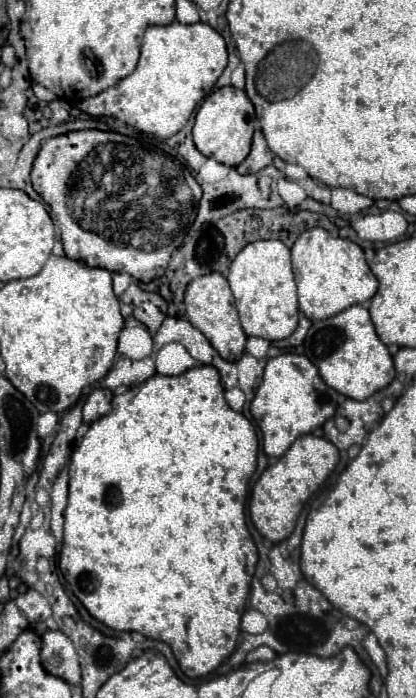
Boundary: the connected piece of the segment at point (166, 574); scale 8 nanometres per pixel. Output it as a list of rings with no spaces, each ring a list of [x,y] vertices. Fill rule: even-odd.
[[[195,366],[179,376],[155,374],[149,380],[127,388],[123,394],[113,398],[113,410],[95,420],[87,434],[77,444],[69,464],[69,504],[65,508],[65,532],[63,546],[59,552],[59,568],[73,594],[83,602],[93,618],[119,632],[135,630],[147,638],[167,642],[173,648],[183,672],[191,678],[200,678],[215,671],[235,650],[241,634],[241,614],[245,612],[252,576],[259,561],[259,554],[249,533],[245,507],[249,483],[257,470],[257,434],[253,424],[235,412],[223,396],[225,388],[213,366]]]

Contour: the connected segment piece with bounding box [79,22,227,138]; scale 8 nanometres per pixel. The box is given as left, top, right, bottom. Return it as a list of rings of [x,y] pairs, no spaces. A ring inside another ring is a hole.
[[[171,22],[167,26],[149,26],[143,34],[137,68],[115,86],[85,98],[79,110],[89,116],[113,116],[141,132],[169,138],[187,124],[199,100],[213,90],[225,66],[227,44],[209,24]]]

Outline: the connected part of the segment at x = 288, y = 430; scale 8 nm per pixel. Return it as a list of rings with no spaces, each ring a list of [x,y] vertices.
[[[287,352],[269,358],[263,380],[251,402],[251,414],[262,433],[263,450],[275,458],[285,454],[297,436],[309,434],[333,417],[337,398],[339,394],[321,380],[317,366],[307,356]]]

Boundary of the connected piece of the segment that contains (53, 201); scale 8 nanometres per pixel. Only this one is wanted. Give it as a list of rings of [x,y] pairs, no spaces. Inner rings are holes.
[[[77,130],[77,132],[67,132],[61,136],[53,136],[49,140],[43,142],[35,162],[33,162],[33,170],[31,170],[31,182],[35,192],[49,204],[51,212],[55,214],[59,228],[61,228],[61,242],[65,248],[65,254],[73,260],[83,260],[87,266],[91,268],[105,268],[109,272],[127,272],[131,274],[135,280],[139,282],[149,282],[155,276],[161,276],[167,270],[171,252],[181,246],[183,242],[183,230],[187,230],[197,214],[197,204],[201,200],[201,186],[197,184],[197,180],[191,176],[191,172],[187,170],[187,166],[183,162],[179,162],[175,156],[163,152],[157,146],[149,146],[149,144],[141,144],[135,138],[117,134],[117,132],[103,132],[103,130]]]

